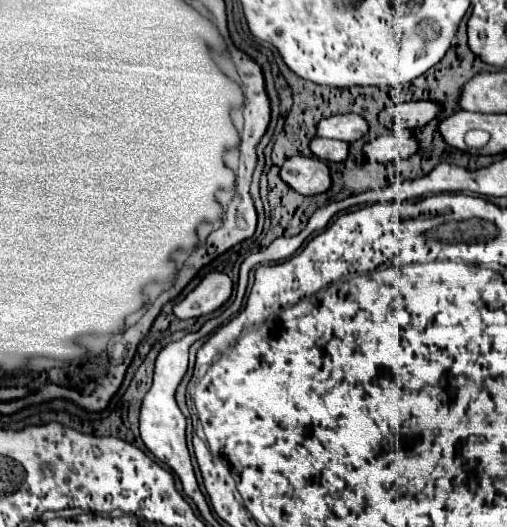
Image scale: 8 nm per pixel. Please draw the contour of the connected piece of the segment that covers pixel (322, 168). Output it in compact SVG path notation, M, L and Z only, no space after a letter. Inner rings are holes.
M312 156L288 158L280 168L280 178L298 194L314 196L330 188L330 170L326 162L314 160Z

